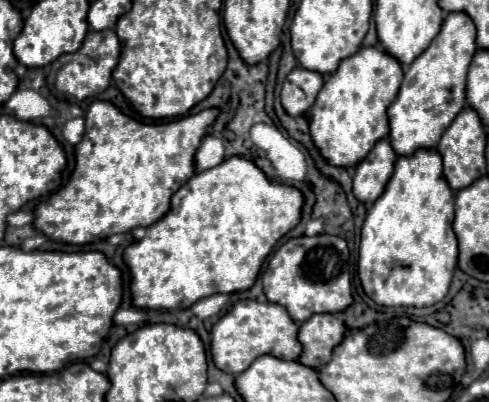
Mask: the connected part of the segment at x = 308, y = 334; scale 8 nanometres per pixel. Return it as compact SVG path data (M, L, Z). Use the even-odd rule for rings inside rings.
M316 314L300 324L298 340L304 346L298 362L320 370L332 358L332 350L344 340L346 324L342 314Z

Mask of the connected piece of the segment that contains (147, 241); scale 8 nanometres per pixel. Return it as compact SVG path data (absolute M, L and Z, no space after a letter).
M242 156L226 158L222 164L194 174L172 196L168 214L148 226L146 236L132 242L124 252L124 260L132 272L132 302L138 308L174 310L190 308L196 300L218 292L232 294L248 290L276 242L300 222L302 206L304 194L298 188L272 182L252 160Z

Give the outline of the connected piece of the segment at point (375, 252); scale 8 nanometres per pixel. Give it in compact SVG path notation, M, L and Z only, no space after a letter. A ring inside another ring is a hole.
M420 148L412 156L398 156L394 174L382 196L370 206L362 236L358 276L364 292L380 306L430 306L448 294L448 286L458 264L458 244L452 230L454 192L442 172L442 156L432 148Z

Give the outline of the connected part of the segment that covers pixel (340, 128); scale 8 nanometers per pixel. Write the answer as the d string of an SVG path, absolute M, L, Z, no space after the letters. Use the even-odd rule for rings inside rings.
M366 46L340 62L332 72L314 106L310 108L310 134L322 156L336 166L356 166L372 150L376 140L388 136L388 106L398 94L404 72L398 58L382 48Z

